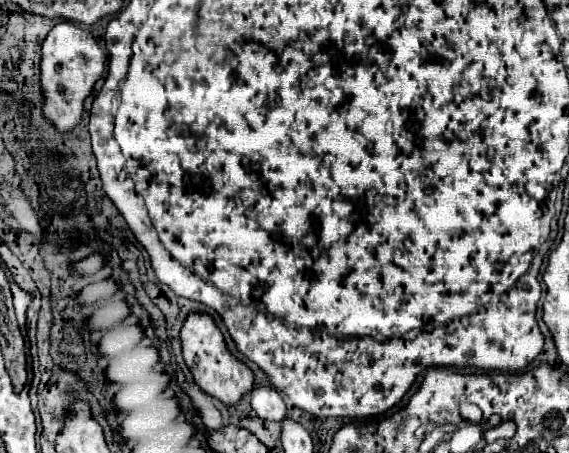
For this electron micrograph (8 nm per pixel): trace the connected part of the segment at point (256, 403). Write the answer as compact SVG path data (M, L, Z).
M256 384L250 390L250 404L252 404L252 410L260 418L280 422L286 416L286 404L284 404L280 394L272 386Z

